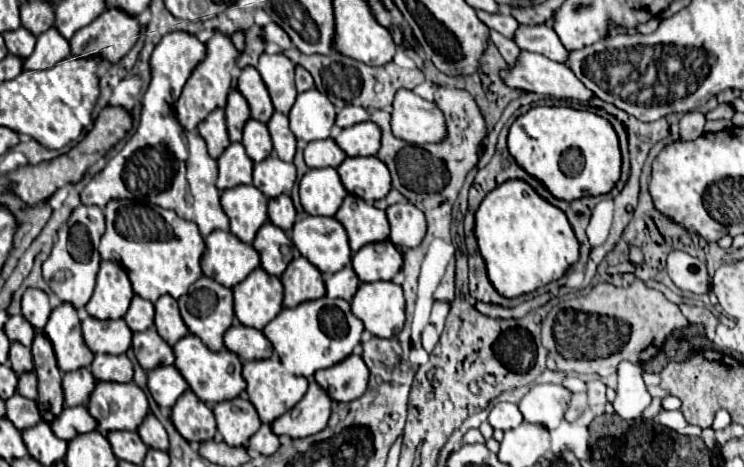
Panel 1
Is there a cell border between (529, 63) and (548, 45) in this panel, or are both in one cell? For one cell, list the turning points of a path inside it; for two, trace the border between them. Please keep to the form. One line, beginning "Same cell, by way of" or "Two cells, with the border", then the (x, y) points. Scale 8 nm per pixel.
Two cells, with the border (523, 51), (543, 54), (546, 58), (550, 58), (550, 60), (553, 60), (554, 62), (561, 62), (562, 64), (569, 65)

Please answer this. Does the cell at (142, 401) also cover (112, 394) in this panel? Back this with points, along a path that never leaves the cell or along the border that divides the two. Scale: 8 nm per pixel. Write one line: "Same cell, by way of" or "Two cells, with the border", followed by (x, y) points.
Same cell, by way of (139, 398)

